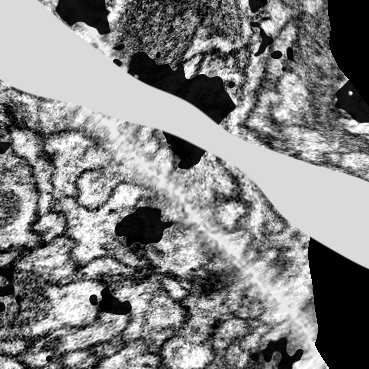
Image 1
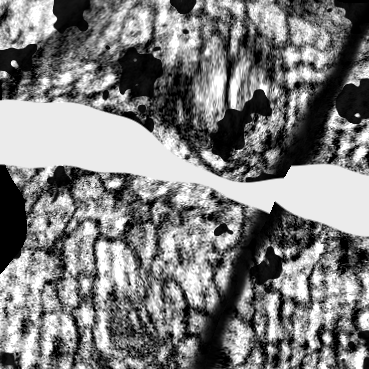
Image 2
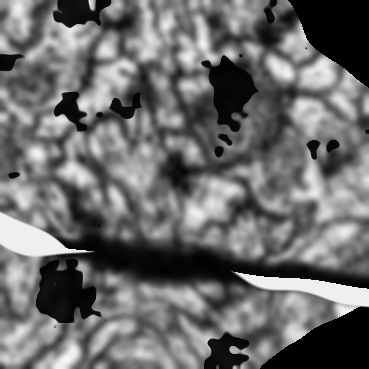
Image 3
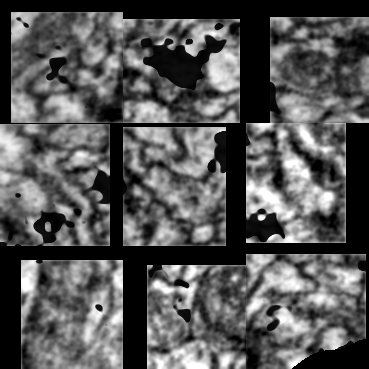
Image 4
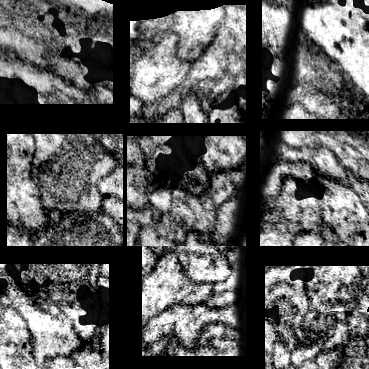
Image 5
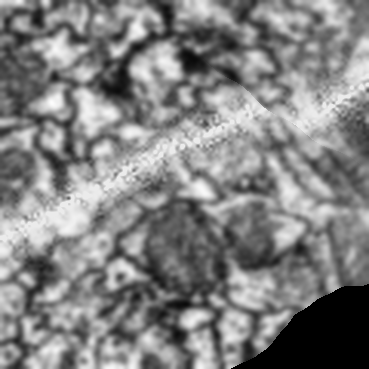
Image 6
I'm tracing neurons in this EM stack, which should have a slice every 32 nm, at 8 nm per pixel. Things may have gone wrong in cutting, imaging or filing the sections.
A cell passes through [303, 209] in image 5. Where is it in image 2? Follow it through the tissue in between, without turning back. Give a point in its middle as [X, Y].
[114, 208]

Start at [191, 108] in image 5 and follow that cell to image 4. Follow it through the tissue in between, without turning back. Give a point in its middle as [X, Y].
[82, 158]

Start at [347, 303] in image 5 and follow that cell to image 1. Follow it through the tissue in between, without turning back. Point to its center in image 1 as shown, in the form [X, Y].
[55, 345]

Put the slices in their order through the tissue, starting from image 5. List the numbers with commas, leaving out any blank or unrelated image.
5, 2, 4, 1, 6, 3

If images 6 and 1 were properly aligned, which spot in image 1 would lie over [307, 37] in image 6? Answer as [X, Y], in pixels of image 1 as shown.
[279, 249]

